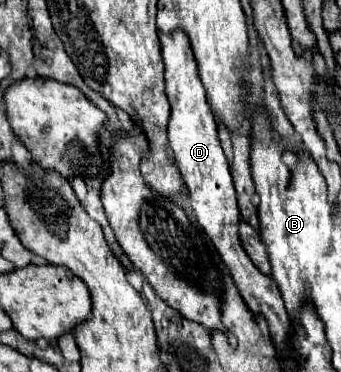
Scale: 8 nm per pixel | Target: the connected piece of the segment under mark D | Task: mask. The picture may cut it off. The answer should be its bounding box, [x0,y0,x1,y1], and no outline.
[158,30,290,356]

